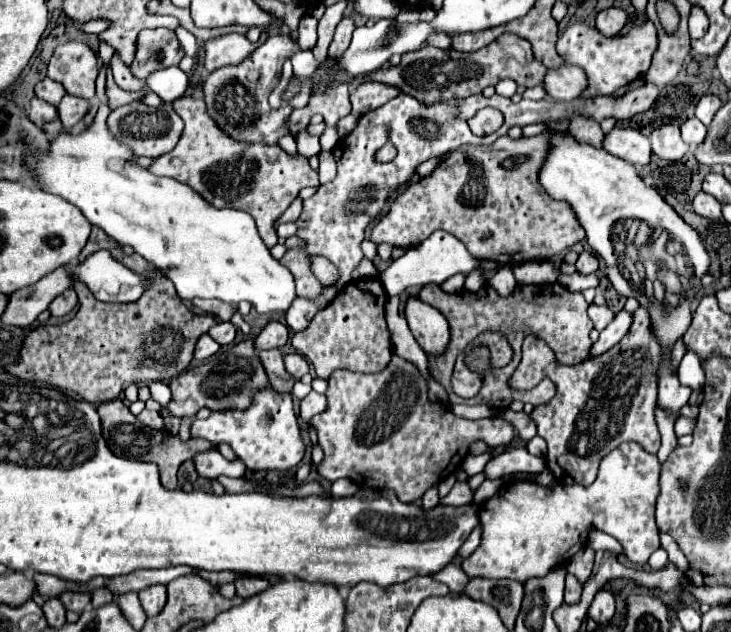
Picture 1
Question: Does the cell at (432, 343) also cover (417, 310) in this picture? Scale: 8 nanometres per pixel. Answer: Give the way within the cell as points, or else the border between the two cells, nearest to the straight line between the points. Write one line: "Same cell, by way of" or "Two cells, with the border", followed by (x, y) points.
Same cell, by way of (429, 327)

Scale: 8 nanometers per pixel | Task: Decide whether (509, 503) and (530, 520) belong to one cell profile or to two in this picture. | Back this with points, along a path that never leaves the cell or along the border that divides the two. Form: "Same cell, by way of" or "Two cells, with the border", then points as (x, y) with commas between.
Same cell, by way of (516, 517)

